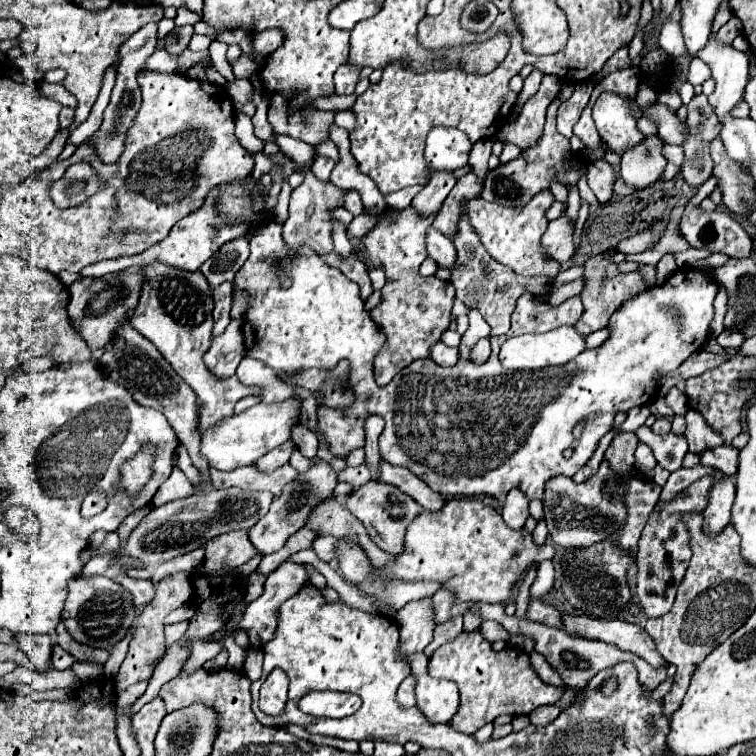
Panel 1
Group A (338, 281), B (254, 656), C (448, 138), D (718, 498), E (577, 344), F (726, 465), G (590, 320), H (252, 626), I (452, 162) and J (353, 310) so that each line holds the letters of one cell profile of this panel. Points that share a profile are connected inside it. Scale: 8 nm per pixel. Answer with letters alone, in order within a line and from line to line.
A J
B
C I
D
E
F
G
H

